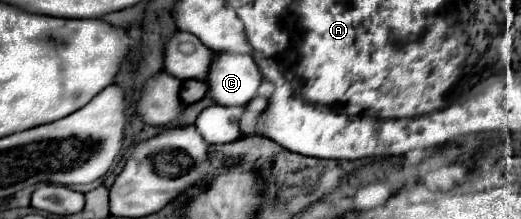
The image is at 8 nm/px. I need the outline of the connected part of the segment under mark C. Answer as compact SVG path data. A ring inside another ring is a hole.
M221 52L221 60L213 64L213 72L207 76L209 96L221 106L247 106L257 96L261 82L263 82L263 74L259 72L253 58L231 52Z

